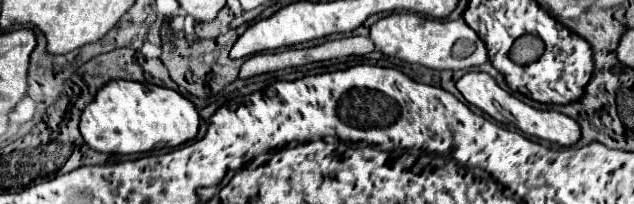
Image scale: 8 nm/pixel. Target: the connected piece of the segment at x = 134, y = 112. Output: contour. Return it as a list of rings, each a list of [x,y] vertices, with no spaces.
[[[113,80],[105,84],[83,110],[79,130],[83,140],[105,154],[139,154],[155,148],[175,148],[197,136],[199,112],[191,100],[155,84]]]

